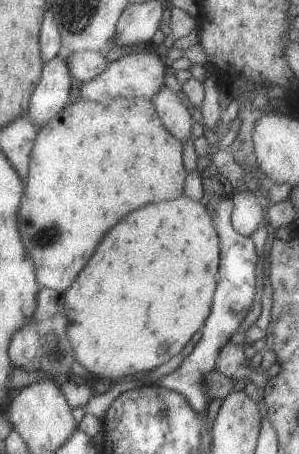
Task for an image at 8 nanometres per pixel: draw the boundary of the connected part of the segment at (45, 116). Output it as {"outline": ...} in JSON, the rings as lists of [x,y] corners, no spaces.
{"outline":[[[55,55],[45,62],[38,87],[33,91],[27,115],[34,120],[37,129],[54,118],[69,103],[71,94],[71,71],[67,60]]]}

